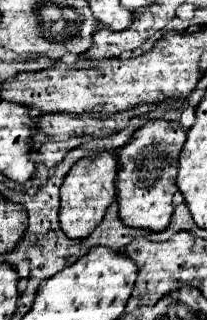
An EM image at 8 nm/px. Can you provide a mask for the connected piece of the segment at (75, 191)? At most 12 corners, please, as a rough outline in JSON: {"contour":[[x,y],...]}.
{"contour":[[99,150],[61,184],[61,230],[85,238],[115,200],[117,156]]}

